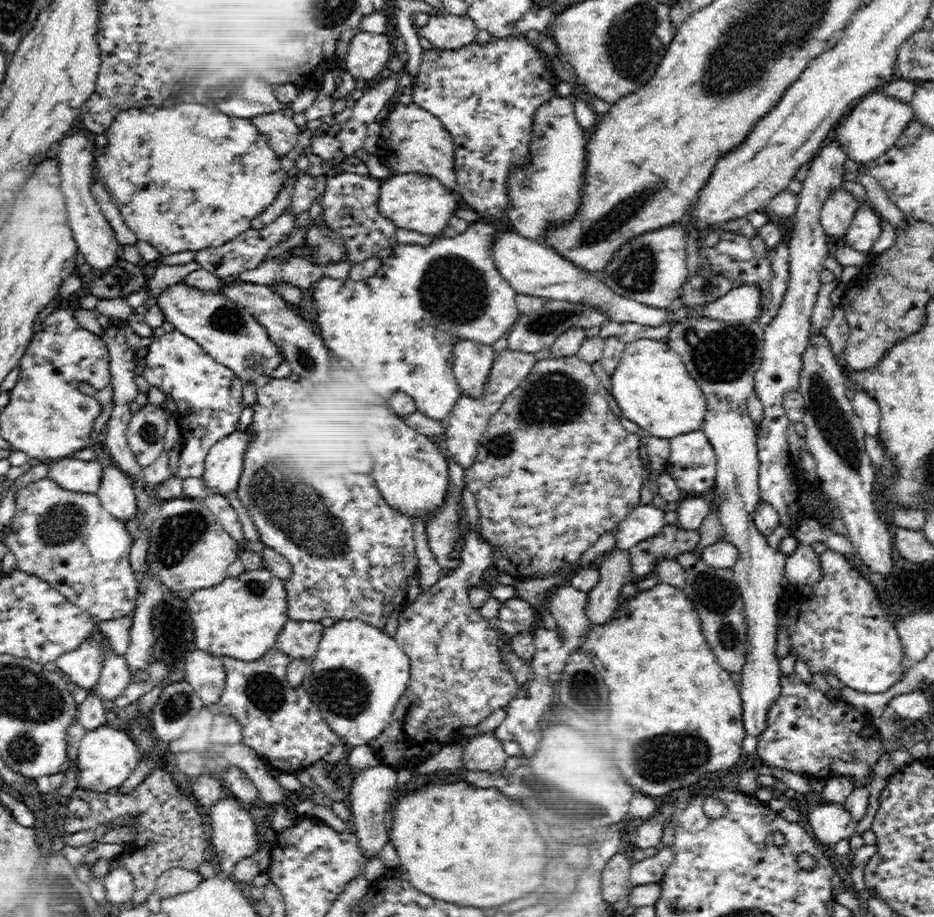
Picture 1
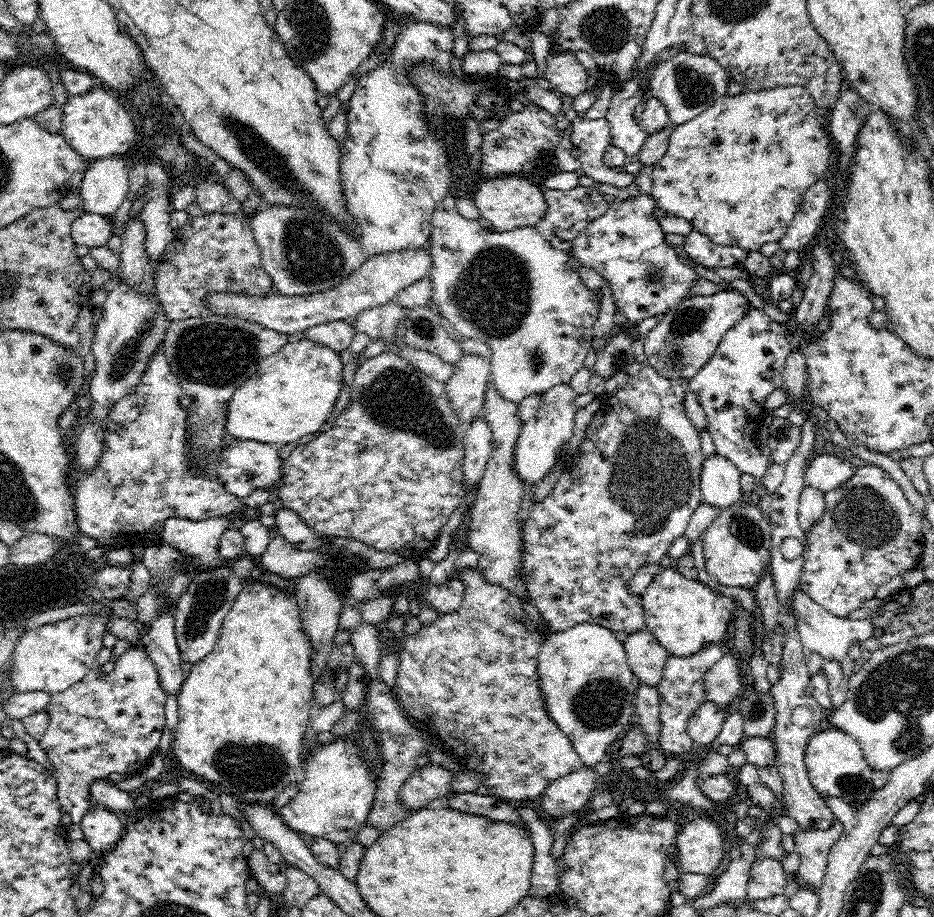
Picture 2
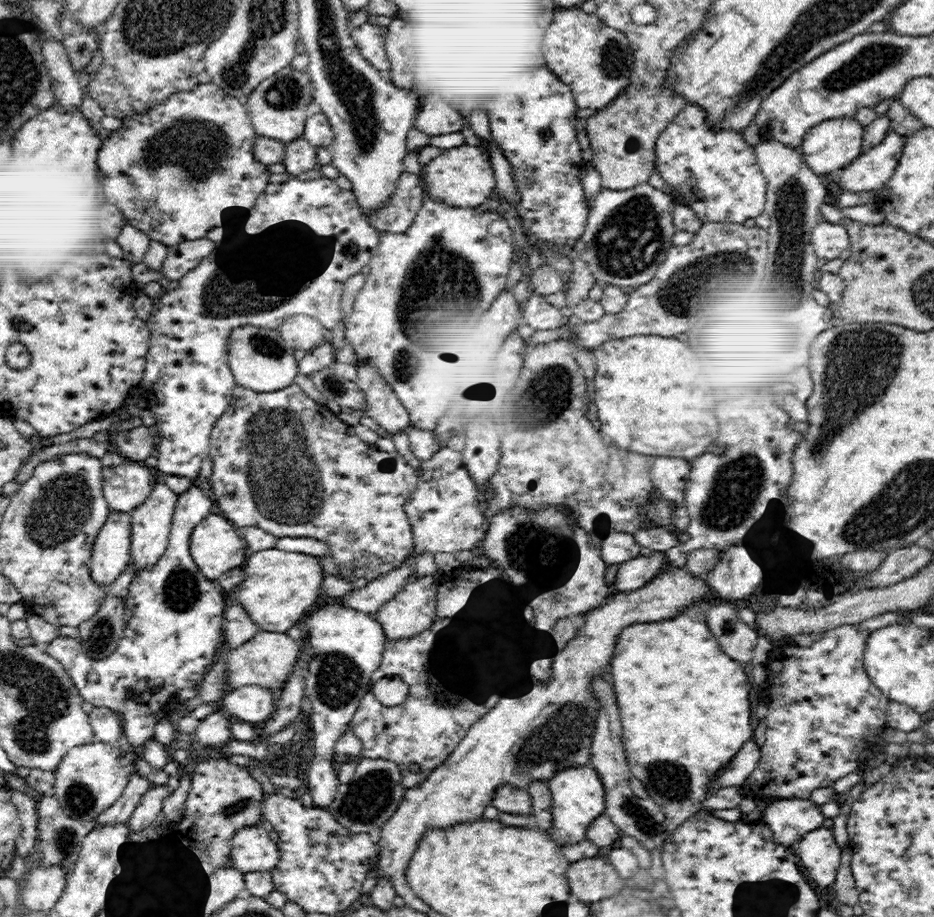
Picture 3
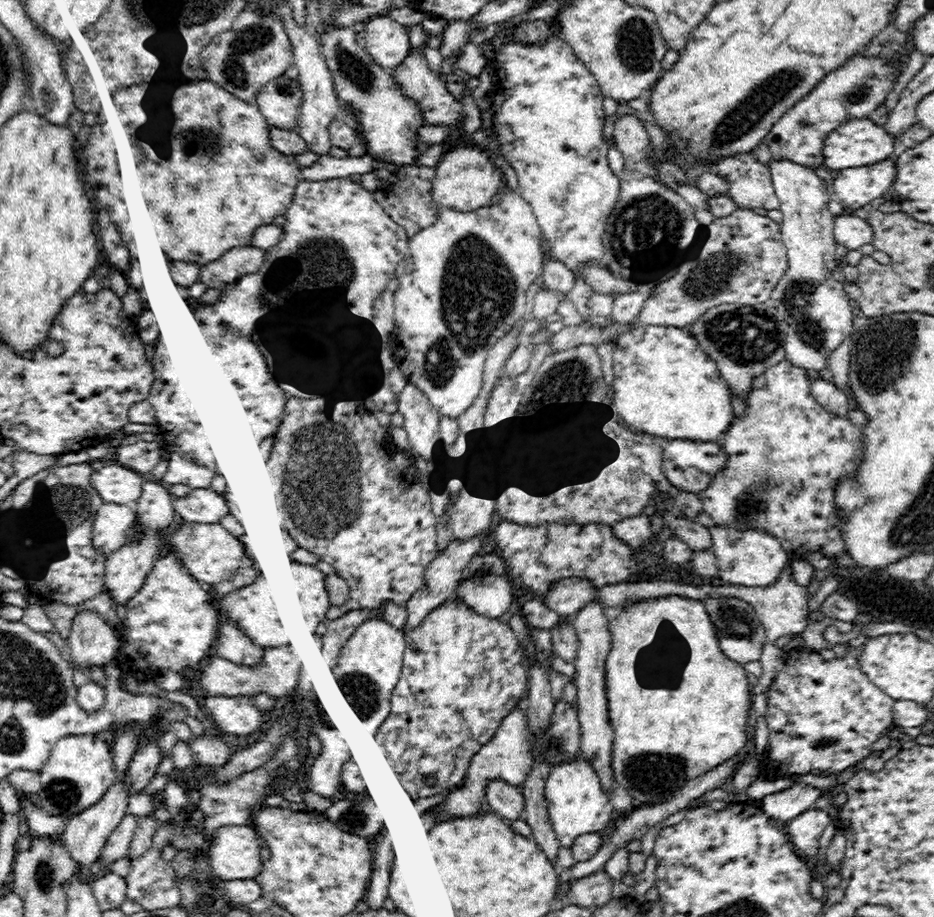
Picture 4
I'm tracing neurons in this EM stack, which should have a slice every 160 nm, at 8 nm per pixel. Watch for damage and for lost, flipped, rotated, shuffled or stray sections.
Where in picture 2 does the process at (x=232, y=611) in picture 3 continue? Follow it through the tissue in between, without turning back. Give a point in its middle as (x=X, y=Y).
(x=680, y=688)

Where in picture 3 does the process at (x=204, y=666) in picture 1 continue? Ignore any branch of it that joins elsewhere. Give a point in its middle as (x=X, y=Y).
(x=266, y=661)

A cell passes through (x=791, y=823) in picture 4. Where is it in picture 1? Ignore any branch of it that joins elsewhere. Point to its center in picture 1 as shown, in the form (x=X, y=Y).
(x=832, y=824)

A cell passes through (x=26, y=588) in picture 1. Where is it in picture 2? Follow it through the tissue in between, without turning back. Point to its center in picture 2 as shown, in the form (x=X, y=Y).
(x=912, y=612)

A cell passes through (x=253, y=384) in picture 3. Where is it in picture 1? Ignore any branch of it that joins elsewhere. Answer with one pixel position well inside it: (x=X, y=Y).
(x=228, y=333)

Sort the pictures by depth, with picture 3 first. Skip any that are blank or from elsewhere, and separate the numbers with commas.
3, 4, 2, 1

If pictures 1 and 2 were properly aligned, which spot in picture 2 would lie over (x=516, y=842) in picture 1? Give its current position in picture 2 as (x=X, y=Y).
(x=397, y=857)

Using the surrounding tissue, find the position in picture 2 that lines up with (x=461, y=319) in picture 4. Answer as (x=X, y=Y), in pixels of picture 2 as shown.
(x=515, y=316)

